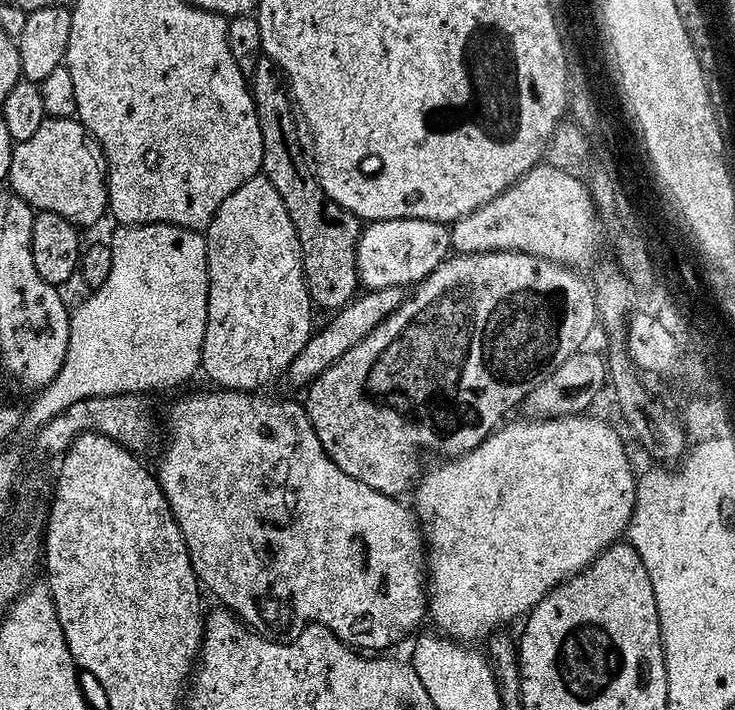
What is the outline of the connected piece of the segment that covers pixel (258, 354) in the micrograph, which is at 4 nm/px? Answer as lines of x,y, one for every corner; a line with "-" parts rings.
261,174
250,178
250,182
246,182
238,190
234,190
234,194
230,194
230,198
226,198
226,202
222,202
222,206
217,210
211,224
206,229
206,239
208,242
208,325
206,326
204,349
200,359
203,375
208,375
216,383
213,385
224,390
237,392
260,390
263,384
270,383
279,372
287,373
291,369
298,354
302,352
314,335
314,327
312,328
314,305
312,296
308,293
308,283
304,277
304,255
300,249
300,239
296,233
296,227
282,202
282,194
278,194
278,190
274,190
274,186
268,181
267,176

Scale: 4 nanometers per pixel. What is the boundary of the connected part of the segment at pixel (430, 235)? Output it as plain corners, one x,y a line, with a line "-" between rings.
378,220
361,231
356,242
356,273
365,289
403,288
421,284
450,256
449,229
429,220

